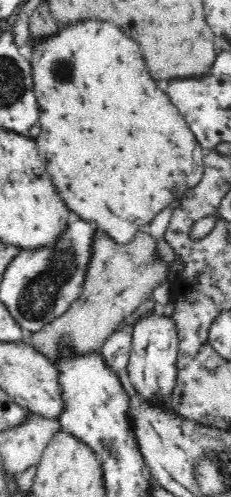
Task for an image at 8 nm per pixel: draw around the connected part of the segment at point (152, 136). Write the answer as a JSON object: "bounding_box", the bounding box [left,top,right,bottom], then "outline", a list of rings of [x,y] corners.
{"bounding_box":[28,20,207,244],"outline":[[[84,20],[78,24],[70,24],[70,26],[60,25],[60,28],[50,36],[38,36],[38,38],[30,36],[30,48],[31,59],[28,62],[32,67],[32,86],[40,111],[38,118],[40,132],[34,138],[34,142],[38,147],[38,153],[45,162],[48,175],[56,187],[58,195],[72,215],[93,222],[98,230],[110,235],[116,243],[127,244],[131,242],[139,231],[150,226],[152,218],[158,212],[170,206],[175,200],[182,199],[186,192],[190,191],[190,188],[200,183],[204,170],[204,155],[207,154],[207,150],[200,146],[192,129],[188,128],[189,124],[184,122],[184,116],[174,108],[170,98],[162,90],[158,90],[156,80],[144,68],[142,52],[138,48],[136,40],[132,40],[116,24],[102,22],[102,20],[100,22],[98,20]]]}

